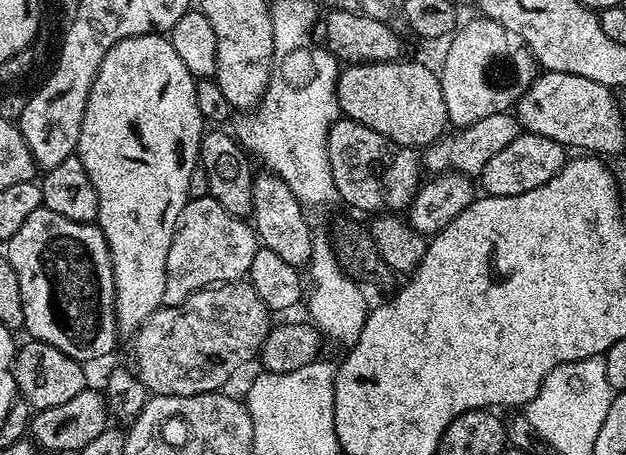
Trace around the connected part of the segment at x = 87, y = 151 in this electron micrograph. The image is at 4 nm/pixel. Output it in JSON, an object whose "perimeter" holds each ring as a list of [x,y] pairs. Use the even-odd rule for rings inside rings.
{"perimeter":[[[162,34],[133,36],[113,44],[113,48],[109,48],[109,52],[105,54],[105,60],[101,62],[101,68],[97,72],[89,100],[85,106],[85,120],[79,137],[77,157],[81,160],[81,164],[85,164],[85,172],[89,172],[89,178],[93,180],[93,186],[97,188],[99,197],[97,225],[103,231],[111,256],[111,267],[115,280],[115,319],[119,322],[119,333],[123,336],[134,335],[135,331],[145,324],[145,320],[149,320],[149,316],[153,316],[153,312],[157,312],[163,305],[169,244],[173,244],[179,217],[189,200],[187,193],[189,192],[190,174],[194,172],[199,162],[199,139],[205,133],[205,123],[197,108],[196,81],[197,79],[189,72],[189,68],[185,68],[181,56],[177,56],[177,48],[173,48],[170,37]]]}

